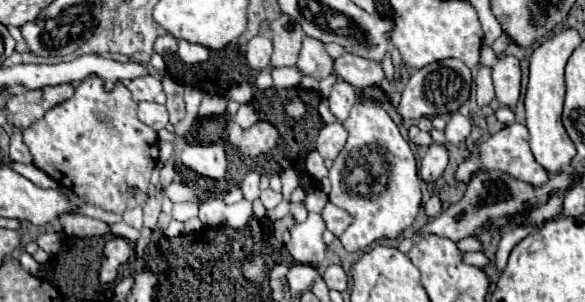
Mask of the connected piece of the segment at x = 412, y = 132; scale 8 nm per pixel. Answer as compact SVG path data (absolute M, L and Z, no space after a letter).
M409 127L409 139L415 143L415 145L429 145L431 143L431 135L421 131L419 127Z

